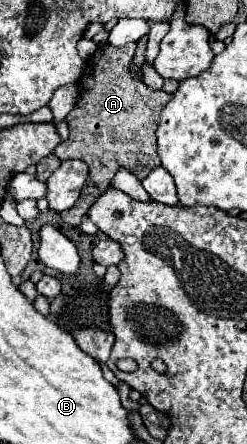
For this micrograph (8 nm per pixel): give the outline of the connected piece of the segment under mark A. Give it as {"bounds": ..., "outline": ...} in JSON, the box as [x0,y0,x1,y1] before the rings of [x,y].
{"bounds":[56,45,172,227],"outline":[[[104,45],[94,53],[94,61],[90,59],[86,71],[82,75],[82,83],[86,85],[84,93],[78,97],[76,107],[66,115],[68,123],[68,141],[56,147],[58,159],[82,159],[88,163],[90,173],[82,187],[80,201],[62,213],[62,221],[70,227],[78,227],[82,217],[88,213],[90,205],[110,187],[114,173],[120,167],[130,169],[138,179],[144,179],[154,167],[160,165],[156,153],[156,127],[162,109],[170,101],[172,94],[164,91],[152,91],[142,81],[134,81],[130,75],[130,61],[134,57],[136,45]]]}

